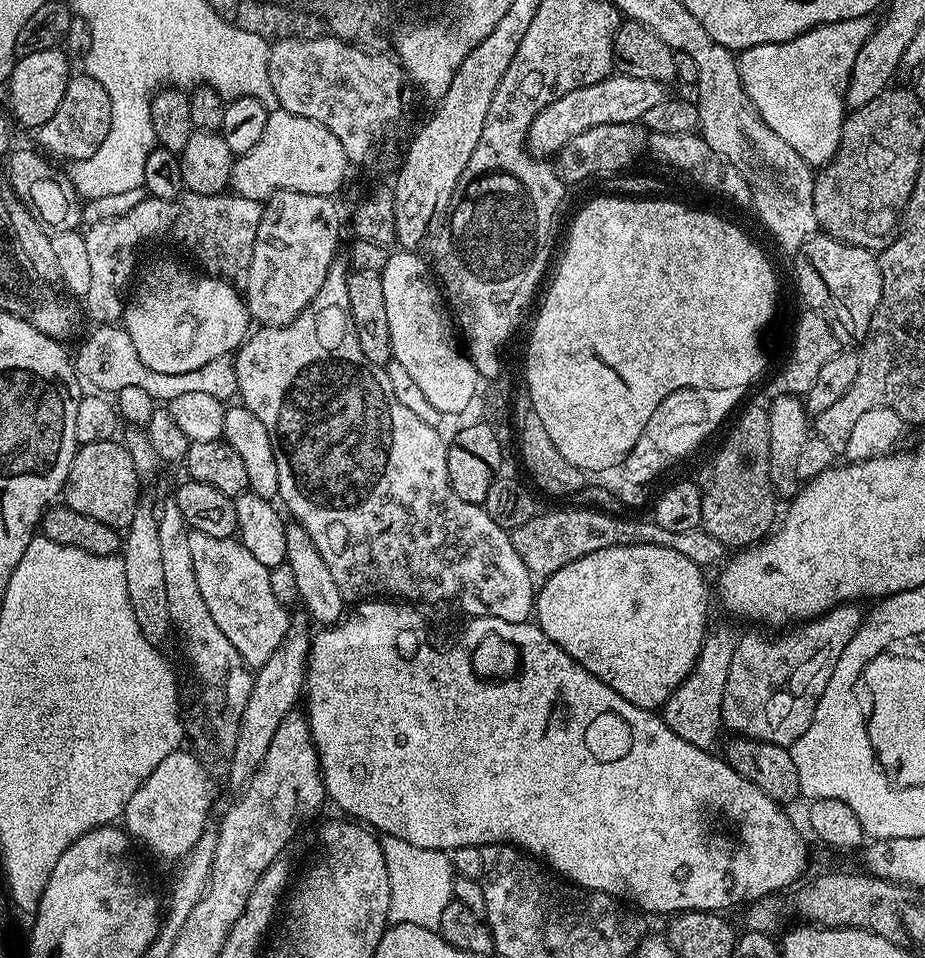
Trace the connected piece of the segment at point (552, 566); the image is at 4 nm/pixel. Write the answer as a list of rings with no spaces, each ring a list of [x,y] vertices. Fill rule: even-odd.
[[[568,508],[546,513],[543,511],[522,526],[513,529],[510,538],[527,568],[534,576],[542,578],[547,578],[550,573],[556,573],[562,566],[569,565],[570,562],[577,561],[578,558],[616,545],[666,546],[667,549],[674,549],[678,551],[678,554],[687,556],[692,562],[703,568],[710,568],[716,563],[719,565],[726,558],[724,544],[718,542],[713,535],[701,527],[690,531],[670,531],[658,526],[651,518],[642,520],[640,518],[614,517],[606,512],[588,508]]]

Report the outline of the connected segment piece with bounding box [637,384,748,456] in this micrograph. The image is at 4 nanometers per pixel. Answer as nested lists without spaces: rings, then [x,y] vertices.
[[[744,385],[730,386],[729,389],[717,387],[683,388],[667,395],[658,404],[646,427],[642,430],[638,448],[680,448],[688,456],[725,420],[736,404],[747,395]]]

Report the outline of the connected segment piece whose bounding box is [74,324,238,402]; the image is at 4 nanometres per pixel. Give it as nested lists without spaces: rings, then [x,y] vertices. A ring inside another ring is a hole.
[[[101,324],[91,329],[93,332],[85,338],[80,344],[80,349],[74,352],[74,367],[76,375],[81,381],[93,384],[93,389],[99,390],[104,394],[117,394],[123,390],[124,386],[140,386],[150,394],[156,402],[167,402],[178,398],[178,394],[191,394],[199,391],[201,394],[214,394],[219,400],[231,401],[231,396],[235,397],[238,393],[238,374],[236,366],[231,355],[219,356],[214,358],[214,362],[206,362],[198,370],[190,370],[186,374],[158,374],[158,370],[150,370],[138,358],[138,350],[134,350],[134,342],[130,342],[130,334],[122,326],[116,324]]]

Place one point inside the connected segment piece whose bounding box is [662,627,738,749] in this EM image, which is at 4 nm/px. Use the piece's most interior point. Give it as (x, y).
(694, 711)

